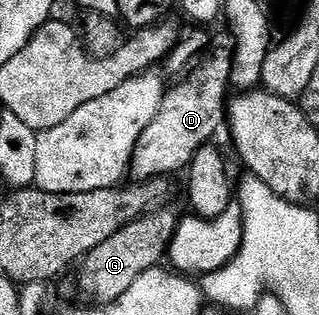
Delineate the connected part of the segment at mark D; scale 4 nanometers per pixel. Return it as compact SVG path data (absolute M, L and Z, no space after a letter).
M223 33L208 42L201 58L178 80L176 87L166 88L157 117L149 121L149 129L141 133L141 141L131 154L130 178L135 181L174 176L174 171L186 172L197 149L208 146L225 123L225 112L231 87L230 73L234 37Z

